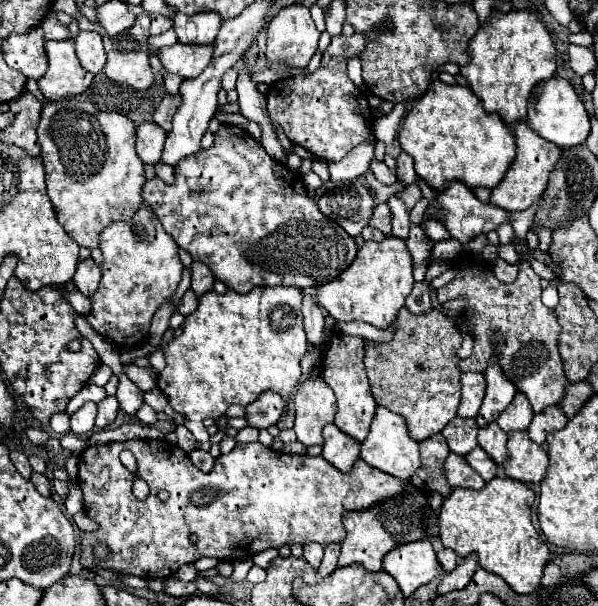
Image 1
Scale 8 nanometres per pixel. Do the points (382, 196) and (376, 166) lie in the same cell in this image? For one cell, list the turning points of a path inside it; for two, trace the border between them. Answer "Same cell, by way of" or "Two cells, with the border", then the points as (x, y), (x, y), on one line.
Two cells, with the border (370, 170), (374, 173), (374, 176), (385, 185), (391, 186), (394, 185), (396, 182)

